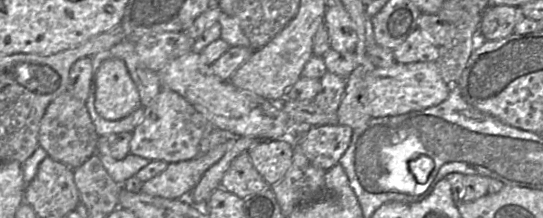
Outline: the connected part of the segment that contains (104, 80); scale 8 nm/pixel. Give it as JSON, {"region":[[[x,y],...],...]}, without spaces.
{"region":[[[110,58],[96,72],[96,111],[109,121],[120,120],[141,107],[140,96],[125,63]]]}

